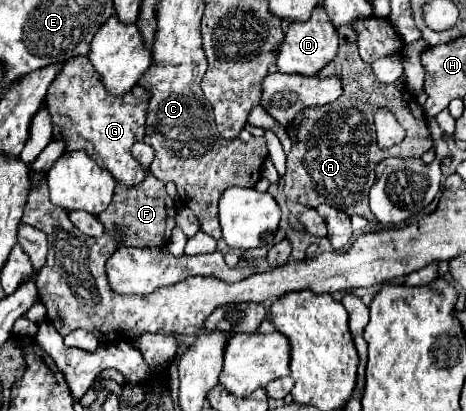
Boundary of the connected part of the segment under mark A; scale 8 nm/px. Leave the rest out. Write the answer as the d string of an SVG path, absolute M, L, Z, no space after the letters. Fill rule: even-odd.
M344 25L338 29L338 35L338 55L318 75L338 75L344 91L330 105L300 111L300 115L296 115L296 119L286 127L294 145L288 153L284 193L290 201L298 201L308 207L318 207L324 203L344 211L346 215L362 215L370 223L376 223L368 207L368 191L374 183L374 167L386 157L422 157L422 153L426 153L434 141L430 137L424 111L414 109L414 99L402 87L402 83L380 83L374 77L372 67L360 59L356 31L350 25ZM378 107L388 107L406 129L404 141L386 150L376 145L372 117Z

